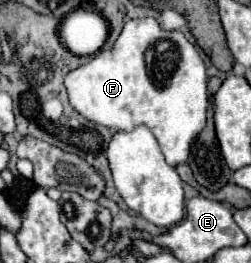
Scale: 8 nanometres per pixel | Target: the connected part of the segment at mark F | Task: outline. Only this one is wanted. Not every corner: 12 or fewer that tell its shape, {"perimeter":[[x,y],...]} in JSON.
{"perimeter":[[126,21],[64,79],[114,131],[146,125],[186,163],[206,125],[206,67],[180,31]]}

